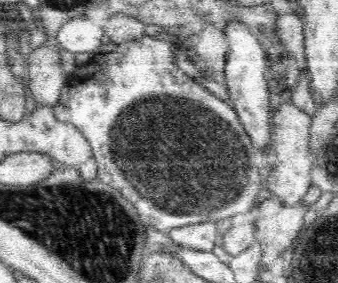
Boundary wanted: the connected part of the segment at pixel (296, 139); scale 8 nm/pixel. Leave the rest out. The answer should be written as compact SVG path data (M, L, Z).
M288 99L280 104L277 111L273 113L271 127L274 128L272 131L274 146L271 147L273 160L269 164L270 172L266 179L266 187L268 187L272 197L279 199L282 205L294 205L301 202L306 191L312 185L311 171L316 163L314 163L308 147L311 118Z

